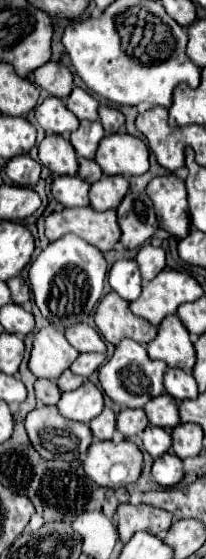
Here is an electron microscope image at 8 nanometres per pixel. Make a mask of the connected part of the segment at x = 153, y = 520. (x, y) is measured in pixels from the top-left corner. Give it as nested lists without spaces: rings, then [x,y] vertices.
[[[123,503],[117,509],[117,529],[119,529],[119,539],[125,543],[133,533],[137,531],[147,531],[155,537],[163,537],[169,527],[171,527],[173,517],[167,511],[161,511],[157,507],[149,505],[129,505]]]

